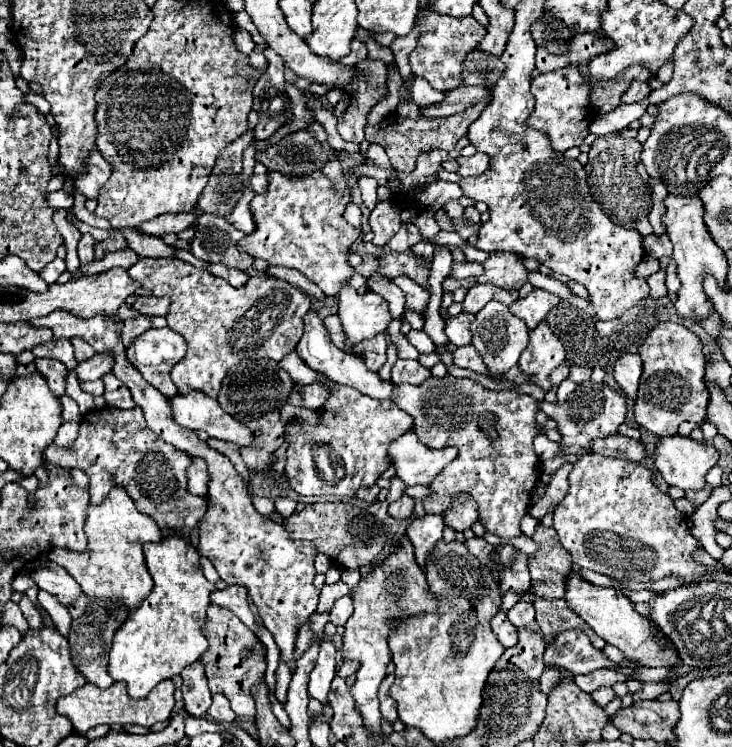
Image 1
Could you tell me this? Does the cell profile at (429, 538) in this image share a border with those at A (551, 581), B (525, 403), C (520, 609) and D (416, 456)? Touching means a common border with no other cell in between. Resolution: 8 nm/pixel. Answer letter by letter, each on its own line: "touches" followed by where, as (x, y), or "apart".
A: apart
B: touches (434, 514)
C: apart
D: apart

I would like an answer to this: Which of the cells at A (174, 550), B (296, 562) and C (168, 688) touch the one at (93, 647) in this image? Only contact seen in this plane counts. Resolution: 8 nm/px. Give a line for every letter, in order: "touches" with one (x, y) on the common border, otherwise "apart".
A: touches (110, 649)
B: apart
C: touches (98, 686)

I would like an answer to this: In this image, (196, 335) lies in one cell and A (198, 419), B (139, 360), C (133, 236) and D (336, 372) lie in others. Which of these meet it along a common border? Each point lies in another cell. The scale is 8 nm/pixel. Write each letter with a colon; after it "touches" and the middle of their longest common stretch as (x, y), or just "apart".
A: touches (200, 391)
B: touches (181, 359)
C: touches (163, 258)
D: touches (302, 329)

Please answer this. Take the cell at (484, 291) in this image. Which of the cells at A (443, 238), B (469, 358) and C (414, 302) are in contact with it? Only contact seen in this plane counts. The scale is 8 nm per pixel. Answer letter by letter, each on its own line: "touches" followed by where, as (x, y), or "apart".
A: apart
B: apart
C: apart

